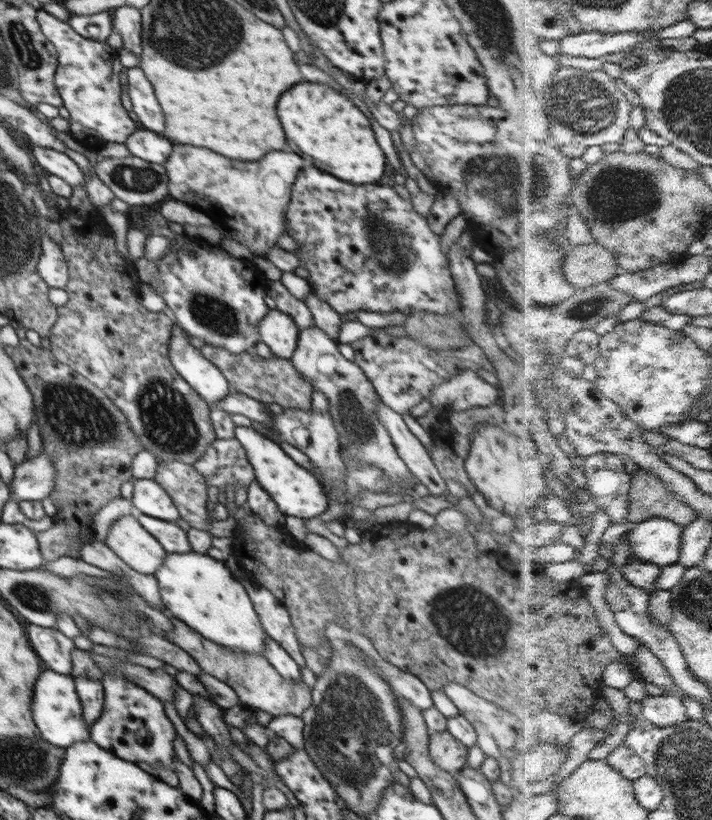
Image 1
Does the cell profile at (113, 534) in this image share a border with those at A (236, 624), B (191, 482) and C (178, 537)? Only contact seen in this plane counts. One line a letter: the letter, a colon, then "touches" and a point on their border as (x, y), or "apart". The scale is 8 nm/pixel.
A: touches (160, 564)
B: apart
C: touches (150, 533)

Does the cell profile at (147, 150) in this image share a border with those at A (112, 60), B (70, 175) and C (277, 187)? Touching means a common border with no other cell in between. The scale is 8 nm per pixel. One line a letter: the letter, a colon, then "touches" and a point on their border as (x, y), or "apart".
A: touches (129, 135)
B: apart
C: touches (168, 154)

